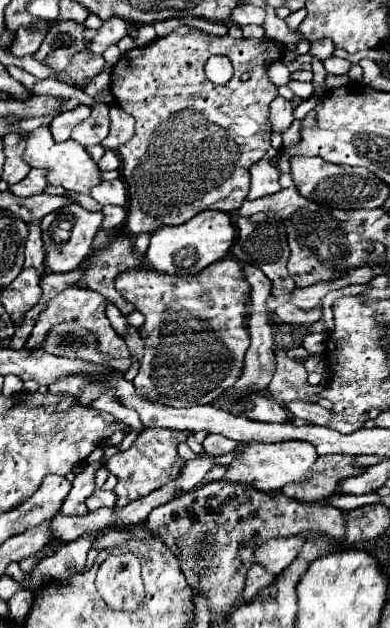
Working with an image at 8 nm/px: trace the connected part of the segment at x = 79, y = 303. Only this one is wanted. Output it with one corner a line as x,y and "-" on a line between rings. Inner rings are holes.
69,287
69,289
61,291
55,299
49,301
49,307
47,307
47,309
41,313
41,317
37,319
37,323
35,323
35,327
33,327
33,333
31,333
29,341
27,341
27,347
29,347
29,349
39,349
41,343
45,341
45,337
47,337
47,331
49,331
51,327
55,327
55,325
59,325
59,323
67,323
67,321
75,321
78,319
87,329
91,329
91,331
97,335
99,347
103,349
105,355
109,355
109,357
129,357
129,351
127,351
127,345
125,345
123,337
119,337
119,335
115,333
115,329
111,327
111,323
109,323
109,319
106,317
105,309
107,303
109,303
109,301
107,301
103,295
99,295
99,293
91,291
91,289

